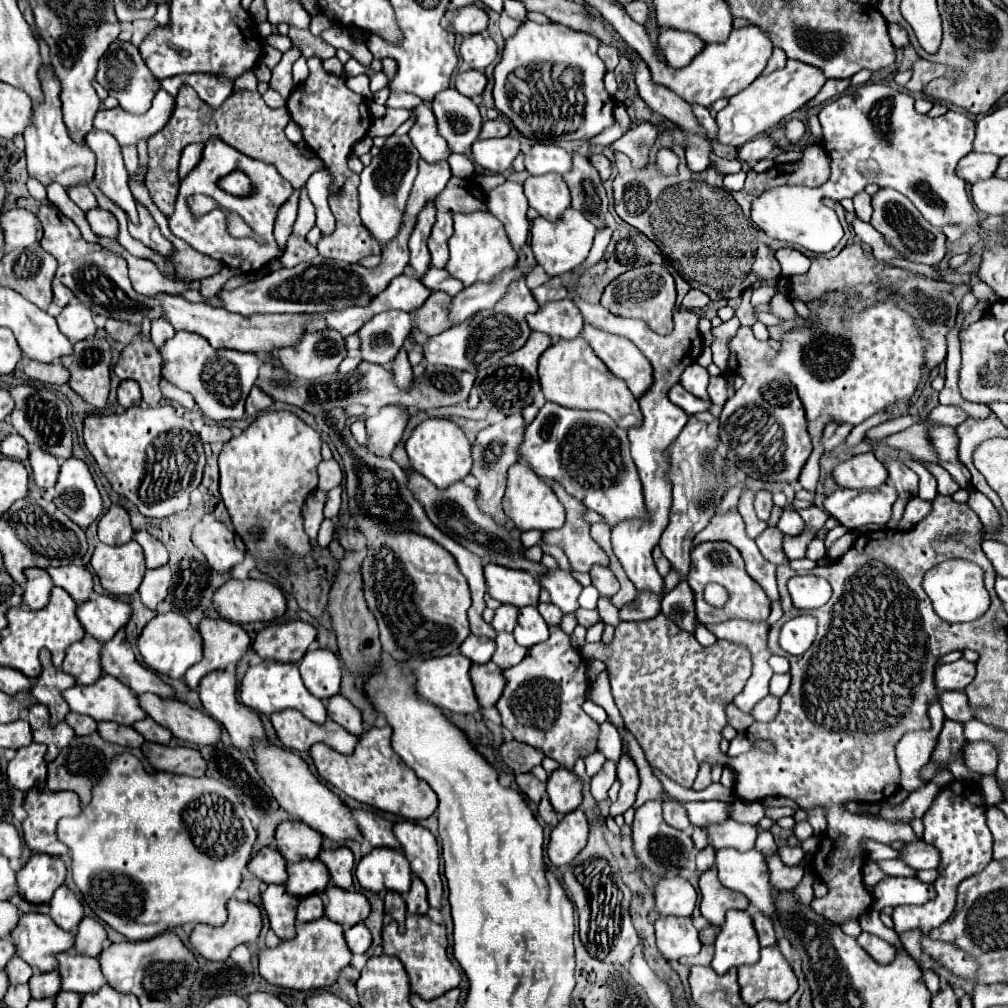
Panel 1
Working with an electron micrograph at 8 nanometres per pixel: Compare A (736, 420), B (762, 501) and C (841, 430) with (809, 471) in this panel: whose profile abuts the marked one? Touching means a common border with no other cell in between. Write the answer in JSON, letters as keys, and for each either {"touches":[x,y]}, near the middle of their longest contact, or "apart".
{"A":{"touches":[807,459]},"B":"apart","C":{"touches":[822,443]}}

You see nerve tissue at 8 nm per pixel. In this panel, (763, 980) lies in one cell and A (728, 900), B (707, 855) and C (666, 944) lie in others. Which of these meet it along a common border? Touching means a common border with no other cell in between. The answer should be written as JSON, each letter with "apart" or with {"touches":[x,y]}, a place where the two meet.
{"A":"apart","B":"apart","C":"apart"}

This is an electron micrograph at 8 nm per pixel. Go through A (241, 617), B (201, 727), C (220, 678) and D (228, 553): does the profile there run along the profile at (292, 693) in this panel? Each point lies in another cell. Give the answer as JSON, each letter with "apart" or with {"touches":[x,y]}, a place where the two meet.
{"A":"apart","B":"apart","C":{"touches":[243,703]},"D":"apart"}

